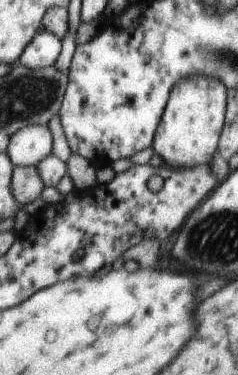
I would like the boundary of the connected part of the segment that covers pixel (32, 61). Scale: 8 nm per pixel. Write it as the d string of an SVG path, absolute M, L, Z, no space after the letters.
M42 27L26 46L17 64L28 69L54 66L61 49L62 41Z

